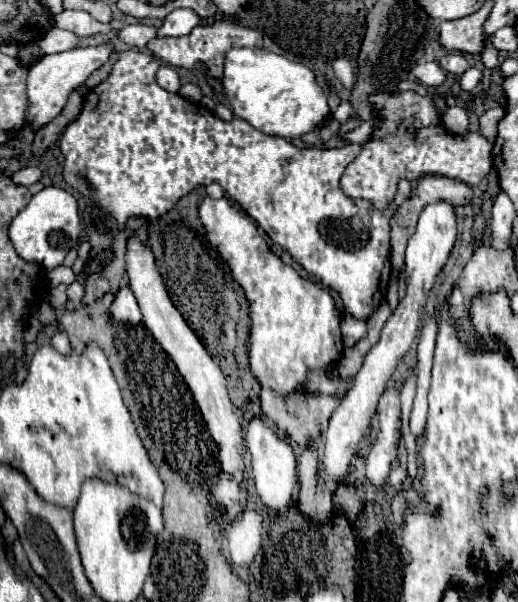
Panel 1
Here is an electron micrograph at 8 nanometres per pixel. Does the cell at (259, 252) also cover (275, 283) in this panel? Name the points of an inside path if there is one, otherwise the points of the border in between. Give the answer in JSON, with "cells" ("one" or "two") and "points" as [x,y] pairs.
{"cells":"one","points":[[273,268]]}

